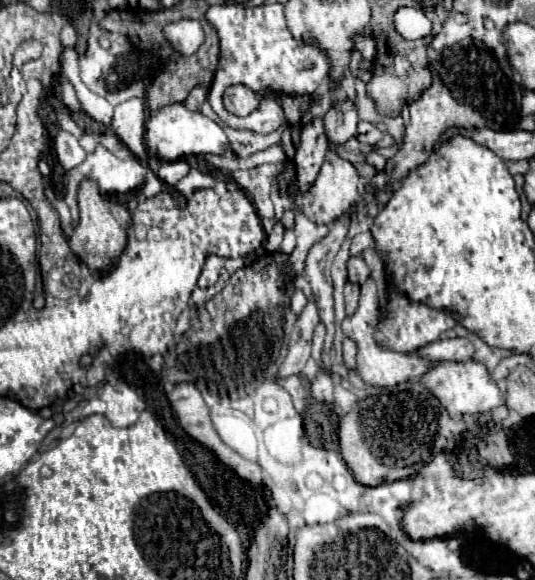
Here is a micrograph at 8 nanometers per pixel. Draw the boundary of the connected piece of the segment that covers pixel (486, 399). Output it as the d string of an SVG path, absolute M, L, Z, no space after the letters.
M477 360L469 362L437 362L435 368L429 368L419 382L443 404L447 414L451 418L463 416L463 414L481 414L481 412L491 412L493 408L503 404L503 392L497 388L493 378L489 376L485 364Z

